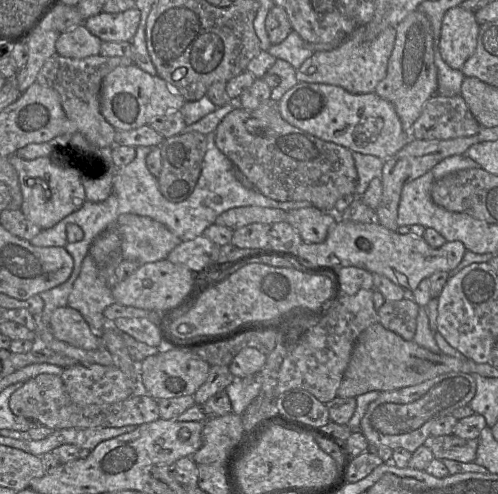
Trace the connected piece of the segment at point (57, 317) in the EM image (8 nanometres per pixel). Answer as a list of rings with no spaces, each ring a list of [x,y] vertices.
[[[69,306],[54,310],[50,329],[55,338],[76,347],[94,350],[103,346],[102,339],[91,330],[81,313]]]

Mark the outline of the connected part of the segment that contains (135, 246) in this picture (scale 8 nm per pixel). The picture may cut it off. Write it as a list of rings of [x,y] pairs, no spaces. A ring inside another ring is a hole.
[[[122,214],[114,226],[121,237],[122,259],[139,264],[166,259],[181,242],[165,225],[146,216]]]

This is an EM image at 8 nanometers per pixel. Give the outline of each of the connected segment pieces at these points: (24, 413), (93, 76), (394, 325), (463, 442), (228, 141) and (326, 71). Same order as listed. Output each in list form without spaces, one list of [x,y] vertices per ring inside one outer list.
[[[43,373],[24,382],[9,399],[10,410],[30,422],[39,422],[52,430],[65,428],[111,428],[139,426],[160,418],[157,400],[138,391],[129,398],[113,404],[80,406],[72,402],[60,376]]]
[[[57,53],[46,60],[40,69],[36,81],[45,87],[57,91],[61,98],[62,108],[76,130],[93,146],[104,148],[115,145],[115,128],[106,121],[100,111],[100,90],[103,78],[118,66],[134,64],[128,57],[106,57],[101,54],[86,58],[67,58]]]
[[[411,297],[398,301],[385,301],[378,310],[379,323],[404,340],[413,341],[420,306]]]
[[[452,435],[432,436],[424,442],[436,459],[451,459],[459,462],[474,462],[478,439],[463,439]]]
[[[271,98],[254,110],[245,110],[242,107],[232,110],[219,123],[214,131],[214,136],[217,148],[234,164],[236,169],[239,169],[255,185],[254,191],[258,191],[271,199],[278,201],[307,201],[310,202],[312,206],[324,212],[334,212],[336,201],[341,196],[355,193],[358,173],[352,152],[341,145],[322,140],[289,124],[280,114],[279,102],[272,100]]]
[[[357,28],[337,47],[329,51],[315,51],[297,70],[300,82],[330,84],[343,88],[353,94],[374,92],[385,77],[388,60],[392,53],[396,28],[384,29],[374,40],[366,41],[366,32]]]

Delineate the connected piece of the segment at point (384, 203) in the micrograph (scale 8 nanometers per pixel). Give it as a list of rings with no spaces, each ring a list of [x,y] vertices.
[[[478,135],[442,140],[422,140],[410,138],[408,143],[396,154],[384,160],[381,179],[383,187],[382,197],[380,204],[376,209],[378,223],[392,231],[397,231],[399,228],[397,224],[398,206],[403,186],[406,183],[423,176],[445,158],[465,154],[472,145],[479,142],[481,141]]]

